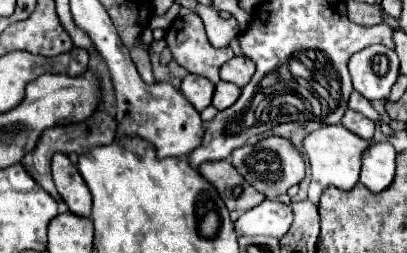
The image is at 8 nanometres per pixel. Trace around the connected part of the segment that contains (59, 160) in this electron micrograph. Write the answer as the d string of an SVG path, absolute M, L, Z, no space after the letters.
M56 152L52 158L52 178L70 212L88 218L92 212L92 194L78 168L62 152Z

